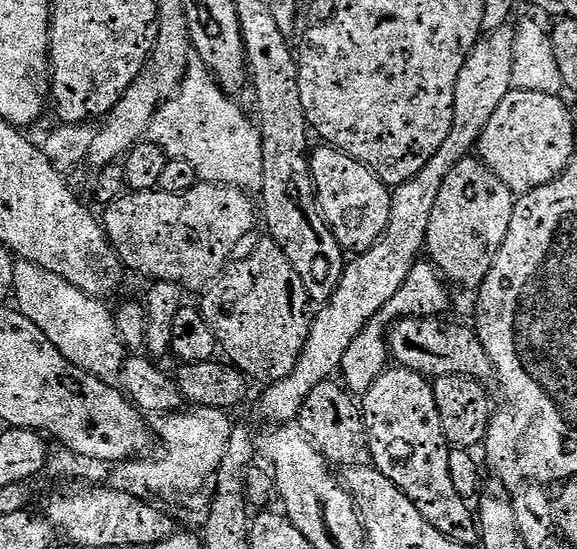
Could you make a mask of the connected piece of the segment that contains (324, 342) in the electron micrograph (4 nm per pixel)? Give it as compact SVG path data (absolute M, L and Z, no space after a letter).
M511 23L504 24L498 30L481 35L480 40L470 50L466 62L462 66L462 74L458 74L458 82L454 86L454 122L450 126L450 134L446 134L446 142L438 146L434 158L410 178L410 182L395 185L390 202L390 226L382 234L382 238L370 250L359 253L347 261L342 282L338 282L338 290L329 298L327 304L319 309L320 313L312 316L312 328L308 332L308 341L298 358L298 366L286 378L267 385L263 389L264 397L260 400L260 416L271 426L288 426L299 417L300 408L310 398L310 390L322 382L333 379L339 373L342 358L346 358L346 350L350 342L362 334L364 327L374 319L402 290L402 282L410 274L410 270L421 259L425 251L426 230L430 230L430 214L434 214L434 202L438 202L438 194L450 170L458 162L469 159L480 143L482 130L486 130L486 122L490 122L494 110L498 110L502 98L513 91L512 77L514 69L515 27Z

